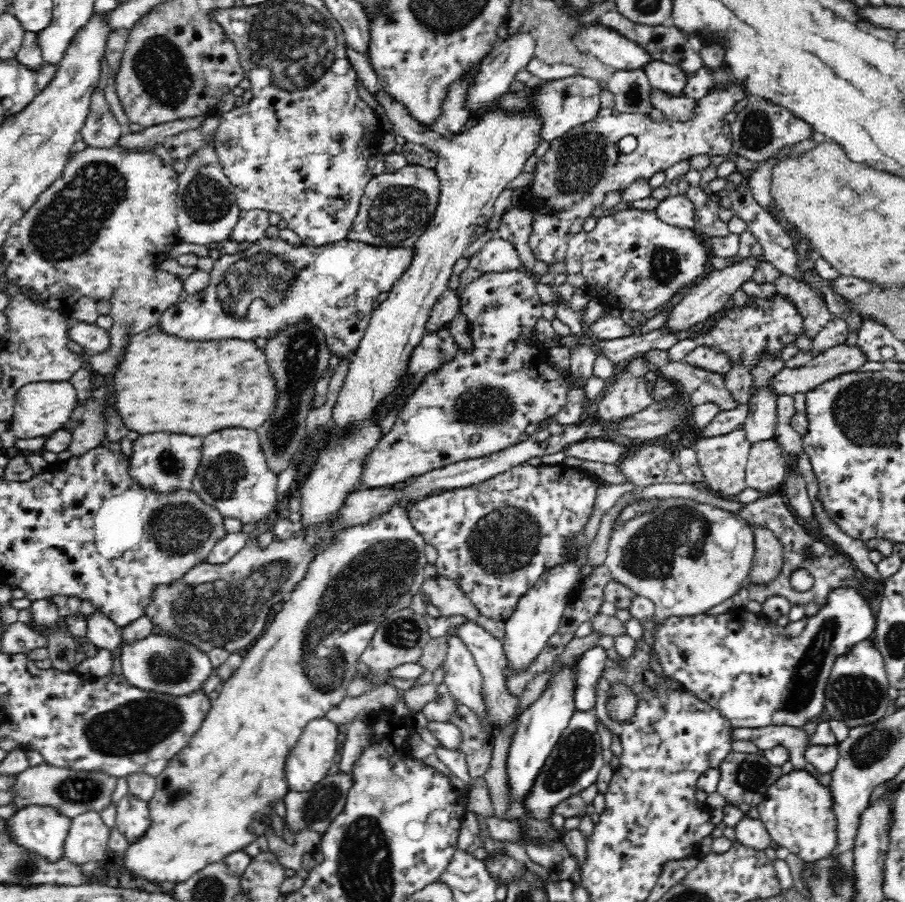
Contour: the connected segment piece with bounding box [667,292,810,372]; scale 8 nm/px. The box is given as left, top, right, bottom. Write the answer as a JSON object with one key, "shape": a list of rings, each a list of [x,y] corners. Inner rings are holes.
{"shape":[[[776,292],[764,297],[748,295],[746,303],[729,303],[702,331],[680,340],[667,352],[674,362],[681,362],[684,354],[696,348],[710,348],[716,353],[726,355],[728,370],[742,365],[744,369],[752,372],[762,362],[762,356],[780,358],[784,348],[790,344],[796,345],[800,336],[810,337],[810,331],[806,329],[805,318],[798,311],[798,306],[794,305],[792,298]]]}

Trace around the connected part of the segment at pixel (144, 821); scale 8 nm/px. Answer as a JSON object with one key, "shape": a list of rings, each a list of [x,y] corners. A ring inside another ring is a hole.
{"shape":[[[128,793],[116,805],[115,827],[129,840],[134,842],[146,828],[150,827],[149,807],[145,800]]]}

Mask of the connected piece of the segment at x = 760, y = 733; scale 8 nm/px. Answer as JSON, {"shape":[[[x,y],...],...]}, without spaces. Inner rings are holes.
{"shape":[[[767,726],[764,728],[730,728],[730,738],[734,744],[750,742],[759,750],[768,751],[782,745],[790,749],[790,762],[794,770],[807,770],[804,754],[809,745],[809,735],[796,726]]]}

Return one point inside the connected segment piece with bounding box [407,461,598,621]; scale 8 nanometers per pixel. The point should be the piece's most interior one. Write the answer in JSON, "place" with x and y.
{"place":[494,540]}

